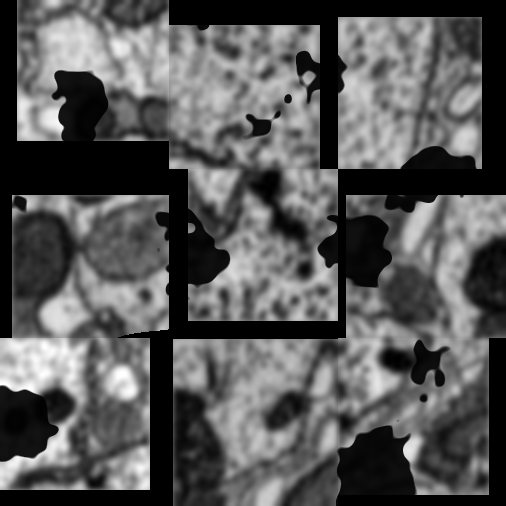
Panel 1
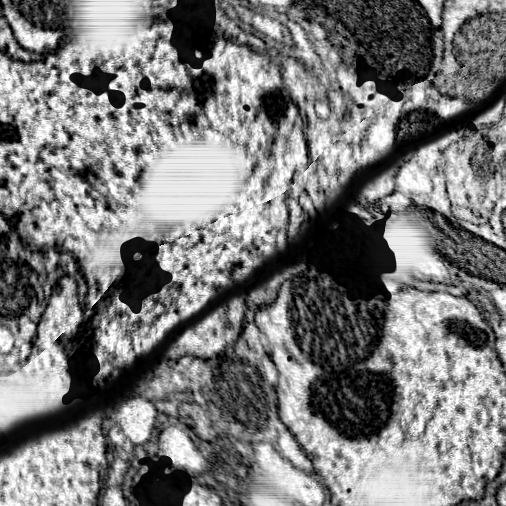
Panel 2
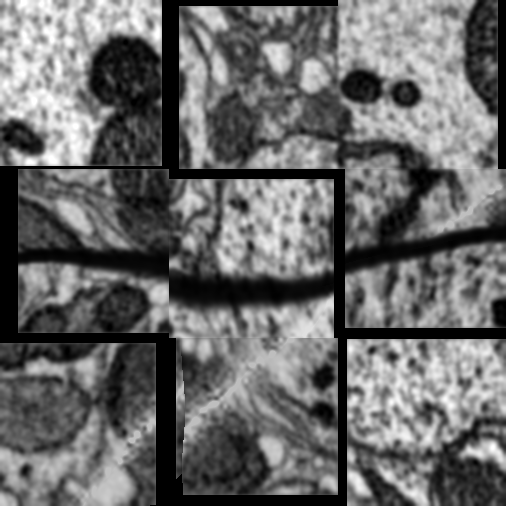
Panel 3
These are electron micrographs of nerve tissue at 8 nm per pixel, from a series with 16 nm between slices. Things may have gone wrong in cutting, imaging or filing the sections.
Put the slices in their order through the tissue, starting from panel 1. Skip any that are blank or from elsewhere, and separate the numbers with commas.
1, 3, 2

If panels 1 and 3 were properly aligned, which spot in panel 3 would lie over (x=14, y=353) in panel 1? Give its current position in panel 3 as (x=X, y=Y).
(x=400, y=24)

